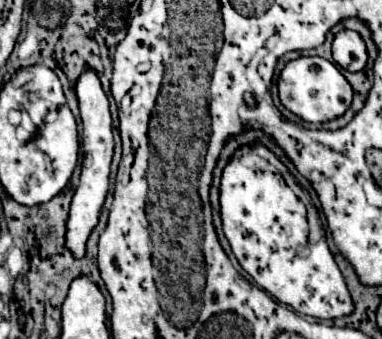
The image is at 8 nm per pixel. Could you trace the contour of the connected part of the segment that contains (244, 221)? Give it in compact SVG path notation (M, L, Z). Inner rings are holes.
M258 143L252 151L272 163L271 168L250 167L240 159L230 159L220 179L222 231L232 247L232 253L242 269L264 291L280 303L290 305L294 311L316 319L348 315L352 311L352 299L328 243L320 241L324 231L308 191L288 170L280 172L281 175L274 173L276 167L280 167L280 161L268 147ZM299 191L305 196L298 196Z

